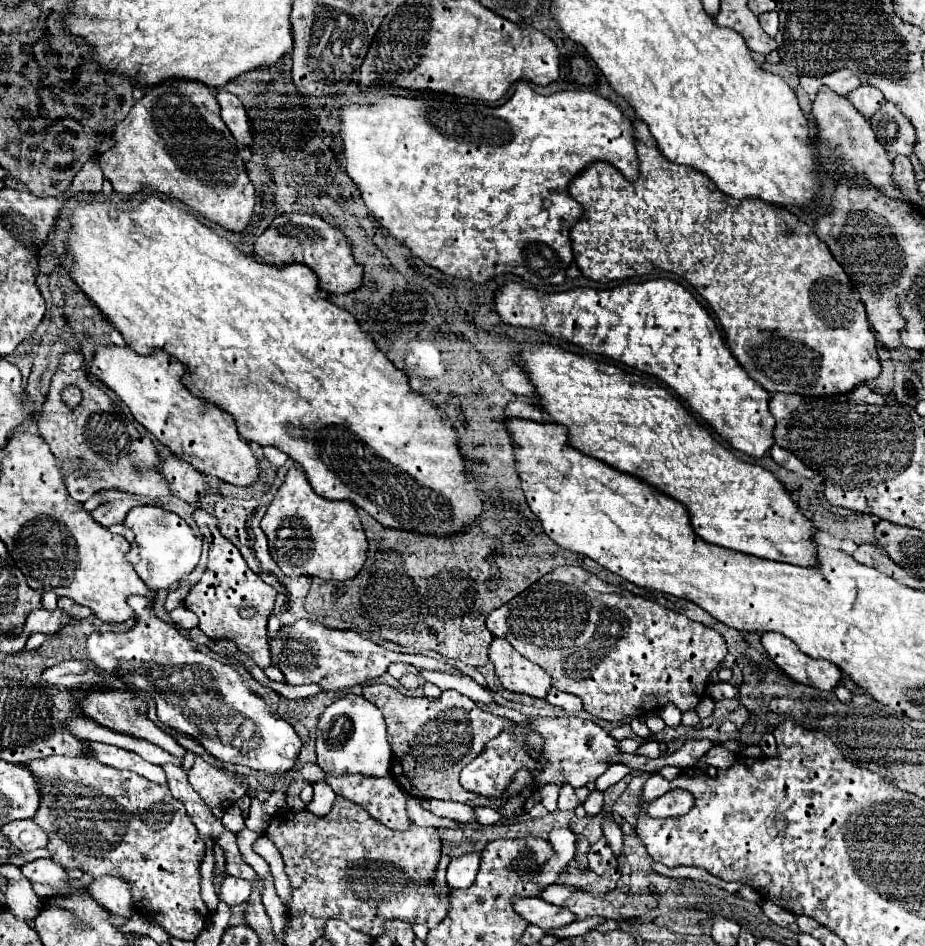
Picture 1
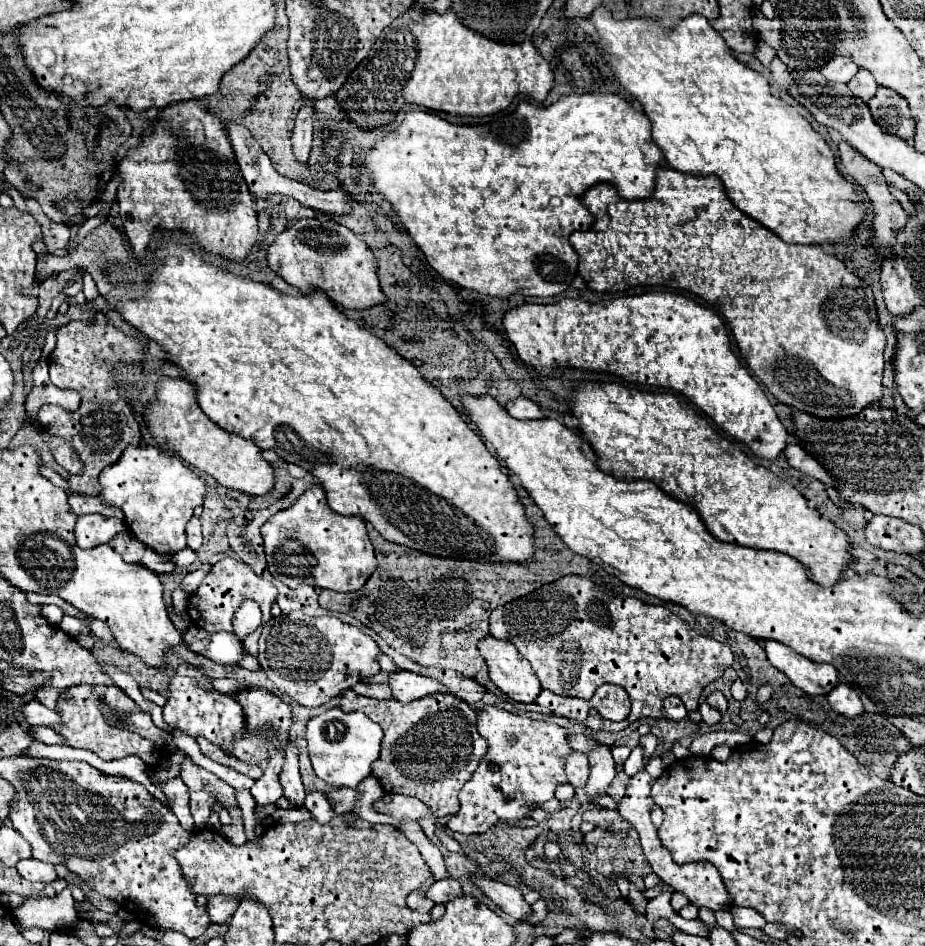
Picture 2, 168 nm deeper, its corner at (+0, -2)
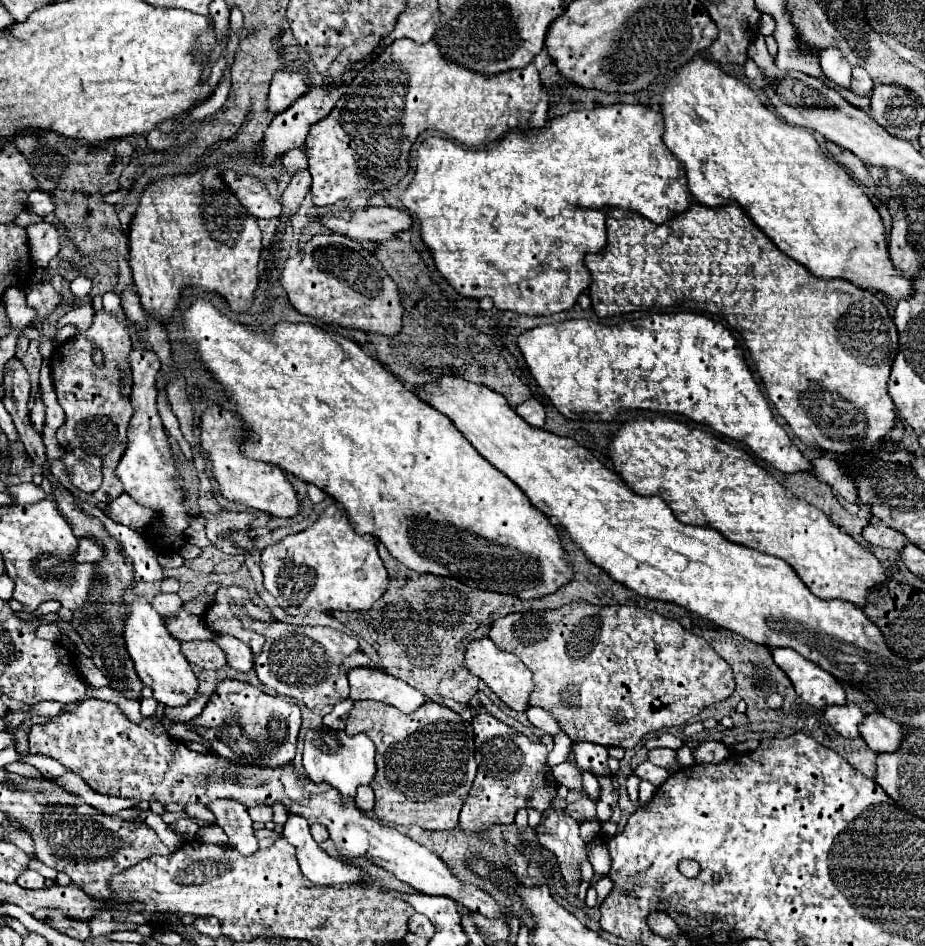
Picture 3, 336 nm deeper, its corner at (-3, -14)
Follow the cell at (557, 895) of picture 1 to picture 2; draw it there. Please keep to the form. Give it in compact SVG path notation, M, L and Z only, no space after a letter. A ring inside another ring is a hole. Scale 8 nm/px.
M540 898L538 902L534 902L532 910L532 918L530 918L527 923L530 925L537 925L542 922L546 918L546 914L548 914L548 900Z

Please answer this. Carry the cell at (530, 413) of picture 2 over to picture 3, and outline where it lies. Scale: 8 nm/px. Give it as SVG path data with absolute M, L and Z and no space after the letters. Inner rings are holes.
M529 398L521 406L517 406L515 410L527 424L531 424L535 428L543 428L543 424L545 424L545 410L543 410L543 406L541 406L541 402L537 398Z

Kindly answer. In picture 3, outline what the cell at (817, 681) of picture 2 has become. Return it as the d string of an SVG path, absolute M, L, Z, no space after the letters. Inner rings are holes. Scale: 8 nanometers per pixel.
M793 648L773 650L775 664L787 672L795 692L813 708L827 708L831 704L845 704L843 686L823 668L809 662Z

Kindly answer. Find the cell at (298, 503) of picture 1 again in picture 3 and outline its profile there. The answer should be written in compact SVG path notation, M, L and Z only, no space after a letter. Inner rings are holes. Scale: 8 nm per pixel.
M329 506L321 518L307 530L287 536L285 540L265 548L261 554L261 570L263 570L263 586L275 596L277 604L291 616L301 616L311 610L317 612L353 612L353 610L369 610L375 600L379 600L389 586L389 574L383 560L377 554L375 538L371 534L357 534L347 514L337 506Z

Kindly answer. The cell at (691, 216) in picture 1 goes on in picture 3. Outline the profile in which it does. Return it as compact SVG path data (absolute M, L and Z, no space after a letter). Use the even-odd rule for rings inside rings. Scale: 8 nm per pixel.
M693 204L685 214L671 218L667 224L655 224L651 220L647 220L641 214L629 212L629 210L621 210L621 208L607 208L607 246L603 252L599 254L587 254L585 256L585 266L589 268L591 276L593 276L593 284L589 288L589 296L593 300L593 310L599 318L611 318L611 316L621 316L627 312L641 312L641 310L649 310L653 306L663 306L663 308L671 308L671 306L683 306L683 308L691 308L691 310L701 310L713 316L723 318L735 332L739 332L749 348L749 354L757 366L757 372L767 388L767 394L771 398L771 402L775 404L777 412L787 420L787 424L791 426L791 430L795 432L795 436L807 446L807 448L815 448L815 450L825 450L825 452L837 452L837 454L861 454L861 452L869 452L871 448L875 448L883 438L889 436L891 428L895 426L895 404L893 400L889 400L887 394L887 380L891 374L891 366L893 360L897 356L897 346L899 346L899 338L897 338L897 328L893 318L889 316L885 304L869 290L861 290L851 282L845 280L823 280L823 278L815 278L811 276L805 266L801 266L799 262L795 262L793 258L789 258L787 254L783 254L771 240L769 236L757 228L757 224L747 216L745 210L741 210L741 206L737 204L727 204L721 206L717 210L705 208L701 204Z

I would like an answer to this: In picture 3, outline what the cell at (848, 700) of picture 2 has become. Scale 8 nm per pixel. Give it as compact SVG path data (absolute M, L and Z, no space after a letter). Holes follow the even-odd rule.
M855 704L843 706L829 706L825 708L825 718L833 726L833 730L845 738L861 738L859 736L859 722L863 720L863 712Z

